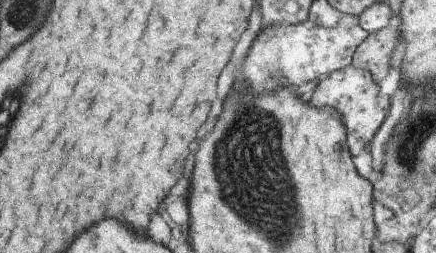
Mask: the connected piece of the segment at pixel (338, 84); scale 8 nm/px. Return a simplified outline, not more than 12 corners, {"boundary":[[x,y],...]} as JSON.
{"boundary":[[352,65],[319,79],[307,102],[336,111],[351,155],[370,143],[390,96]]}

